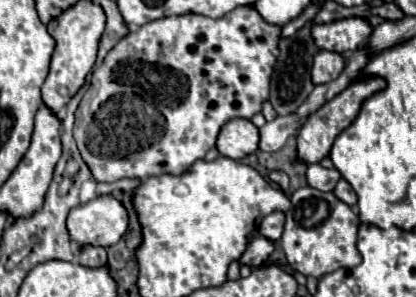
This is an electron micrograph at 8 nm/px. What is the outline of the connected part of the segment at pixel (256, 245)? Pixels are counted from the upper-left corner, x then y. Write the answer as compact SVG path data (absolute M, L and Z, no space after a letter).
M255 237L249 243L249 249L241 255L239 263L241 265L249 265L249 267L259 267L263 261L267 261L267 257L273 251L273 247L275 245L271 241L265 241L265 237Z

